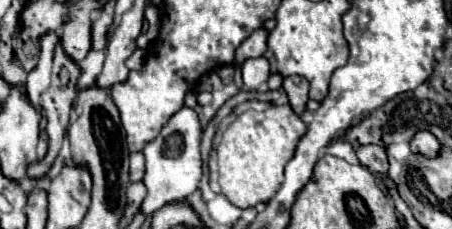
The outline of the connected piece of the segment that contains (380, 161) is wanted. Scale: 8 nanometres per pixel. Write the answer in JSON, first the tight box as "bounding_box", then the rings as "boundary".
{"bounding_box":[357,144,389,174],"boundary":[[[373,144],[361,146],[361,148],[357,150],[357,158],[359,158],[359,162],[361,162],[367,170],[371,170],[373,174],[387,174],[387,170],[389,170],[385,148],[377,148],[377,146],[373,146]]]}

